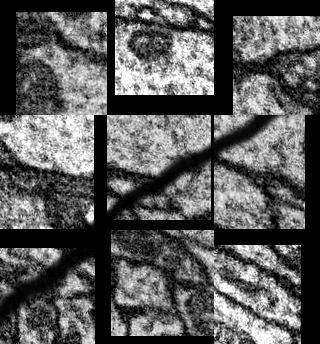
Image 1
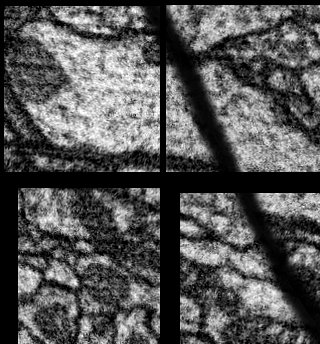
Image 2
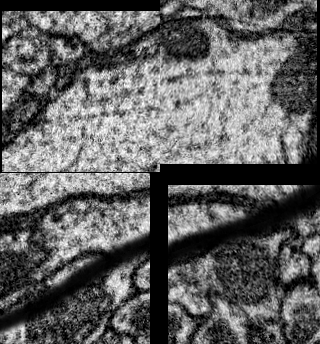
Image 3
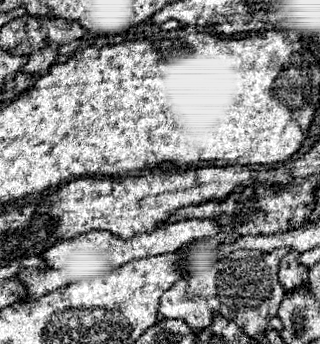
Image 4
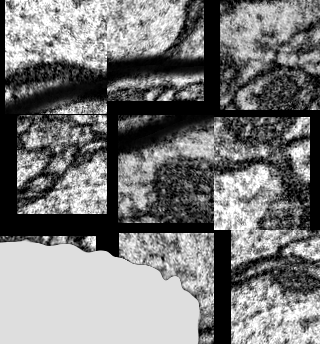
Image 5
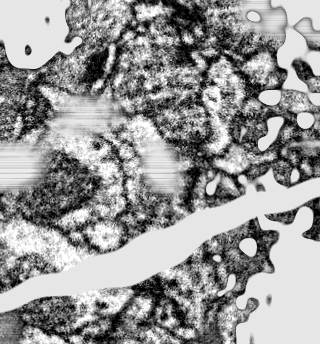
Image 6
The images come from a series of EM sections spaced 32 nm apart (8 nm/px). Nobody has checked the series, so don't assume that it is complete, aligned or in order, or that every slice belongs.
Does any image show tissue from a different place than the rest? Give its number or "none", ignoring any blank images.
6

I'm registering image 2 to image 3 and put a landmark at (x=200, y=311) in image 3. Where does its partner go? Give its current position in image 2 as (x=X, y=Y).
(x=153, y=326)

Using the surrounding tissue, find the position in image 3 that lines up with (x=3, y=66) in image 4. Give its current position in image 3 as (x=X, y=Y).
(x=12, y=85)

